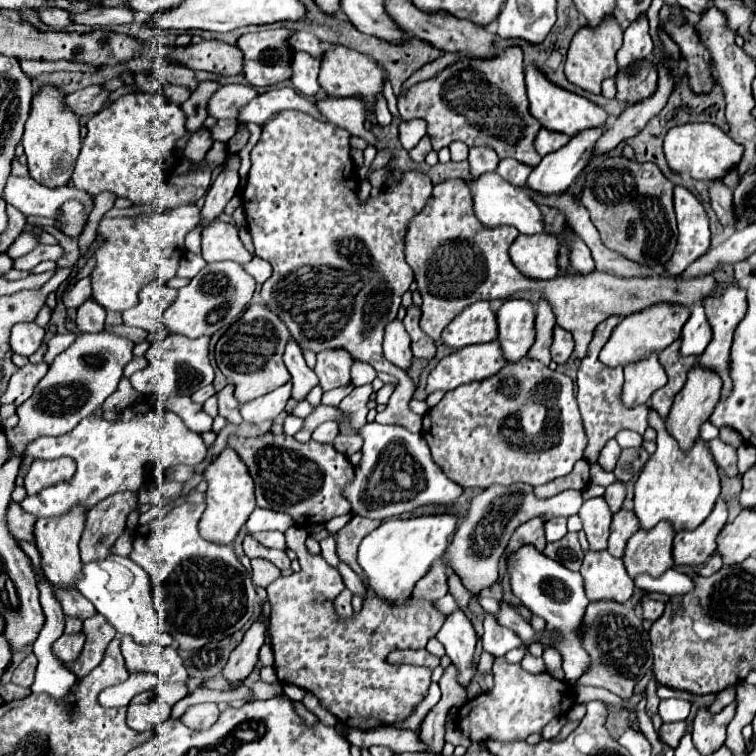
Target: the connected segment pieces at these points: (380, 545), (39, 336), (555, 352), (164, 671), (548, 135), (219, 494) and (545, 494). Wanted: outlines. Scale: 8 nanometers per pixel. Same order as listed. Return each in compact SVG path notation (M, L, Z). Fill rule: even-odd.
M433 514L417 516L409 520L391 518L373 530L359 546L359 566L367 576L369 586L387 600L405 598L411 594L417 580L421 580L431 564L443 556L451 536L457 530L457 514Z
M21 322L11 328L11 350L21 356L31 356L43 344L45 330L35 322Z
M555 326L553 346L551 346L551 356L553 356L553 360L555 360L557 364L565 364L565 362L571 358L571 354L573 354L573 336L571 336L567 330Z
M129 636L121 638L121 654L125 658L125 668L129 674L133 672L151 672L157 674L165 688L155 688L155 700L173 706L189 692L185 688L187 670L183 668L183 660L173 646L157 646L157 644L135 644Z
M541 130L535 138L535 150L539 152L539 156L547 156L551 152L557 152L561 146L565 146L569 142L569 138L565 134L557 134L557 132L549 132L549 130Z
M225 448L211 466L203 472L209 488L205 492L205 512L199 522L199 532L209 542L231 544L249 514L255 508L255 494L253 494L253 480L249 476L247 466L241 462L241 456L233 448Z
M579 460L575 464L575 468L571 470L571 474L557 478L545 486L535 486L533 494L537 494L537 498L551 498L563 490L585 490L589 484L589 462L587 460Z

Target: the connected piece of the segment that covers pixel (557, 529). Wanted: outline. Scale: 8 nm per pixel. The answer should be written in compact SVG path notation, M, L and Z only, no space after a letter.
M551 518L545 522L545 538L547 542L557 542L567 534L567 520L565 518Z

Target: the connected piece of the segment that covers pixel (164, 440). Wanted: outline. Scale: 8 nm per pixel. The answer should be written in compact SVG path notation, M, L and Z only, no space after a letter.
M143 400L127 406L117 420L87 416L69 434L57 438L41 436L27 446L27 456L73 458L77 464L77 474L69 482L61 482L53 488L41 490L41 494L25 496L21 500L21 508L37 518L65 514L75 504L91 508L111 494L127 490L137 492L143 486L143 482L135 482L135 478L145 478L145 472L153 470L157 464L165 470L177 464L195 466L201 462L195 458L205 458L205 452L207 446L203 444L201 436L197 432L191 432L177 414L165 410L161 404L153 400Z

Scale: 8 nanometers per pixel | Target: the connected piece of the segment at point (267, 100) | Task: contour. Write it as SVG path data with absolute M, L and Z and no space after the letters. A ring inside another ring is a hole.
M279 88L279 90L271 90L271 92L265 92L265 94L253 98L251 102L247 102L239 110L237 120L239 120L239 124L247 124L247 122L261 124L271 114L283 112L283 110L301 110L301 112L307 112L321 122L327 122L327 120L323 120L323 116L315 108L315 104L311 104L309 98L297 94L293 88Z

